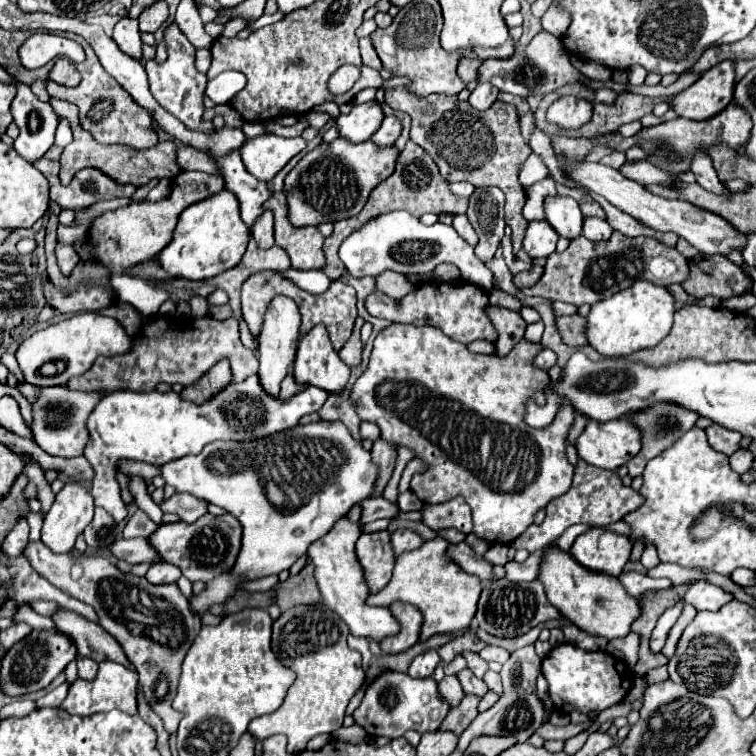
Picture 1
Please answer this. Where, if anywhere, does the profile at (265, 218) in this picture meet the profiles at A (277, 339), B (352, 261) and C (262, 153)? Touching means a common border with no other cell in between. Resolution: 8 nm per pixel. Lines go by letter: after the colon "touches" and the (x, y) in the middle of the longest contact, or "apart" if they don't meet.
A: apart
B: apart
C: apart

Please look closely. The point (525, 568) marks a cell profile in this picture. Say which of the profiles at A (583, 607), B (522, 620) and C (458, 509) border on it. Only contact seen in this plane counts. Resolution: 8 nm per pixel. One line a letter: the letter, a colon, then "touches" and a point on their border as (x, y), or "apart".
A: touches (539, 564)
B: touches (520, 581)
C: apart

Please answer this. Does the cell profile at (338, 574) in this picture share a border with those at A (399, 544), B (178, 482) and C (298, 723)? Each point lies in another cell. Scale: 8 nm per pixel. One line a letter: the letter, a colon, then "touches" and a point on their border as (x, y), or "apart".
A: apart
B: touches (324, 535)
C: touches (338, 616)

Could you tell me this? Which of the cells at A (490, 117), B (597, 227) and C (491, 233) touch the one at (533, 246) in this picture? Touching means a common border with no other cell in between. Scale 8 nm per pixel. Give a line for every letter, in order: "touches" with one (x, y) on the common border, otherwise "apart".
A: touches (524, 234)
B: apart
C: apart

